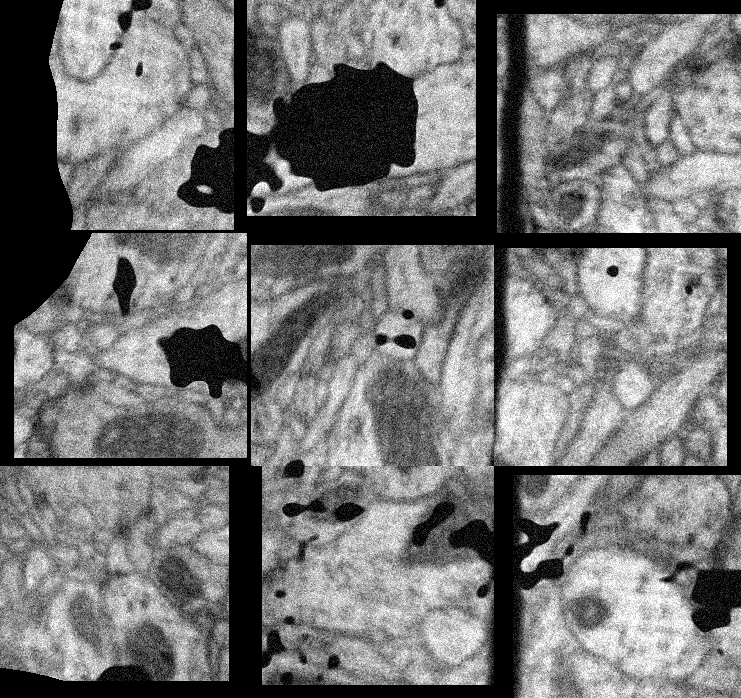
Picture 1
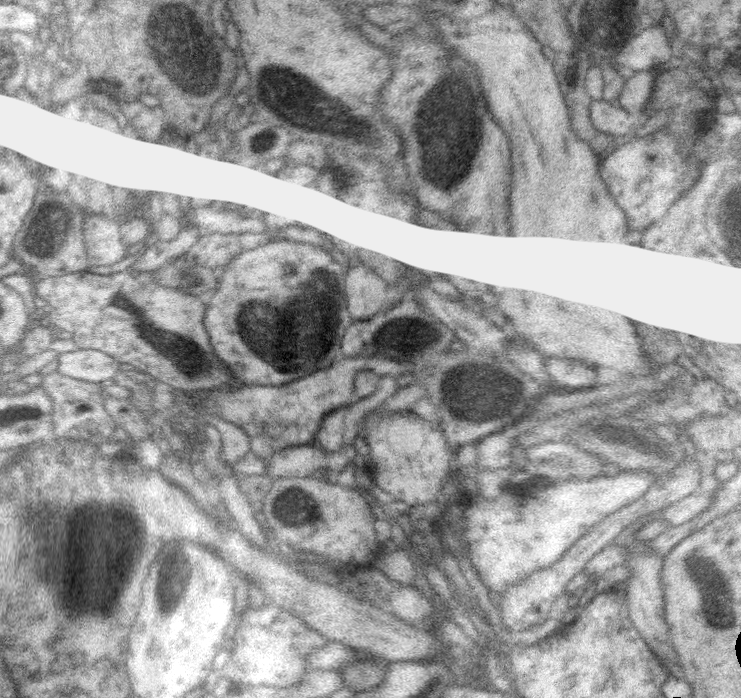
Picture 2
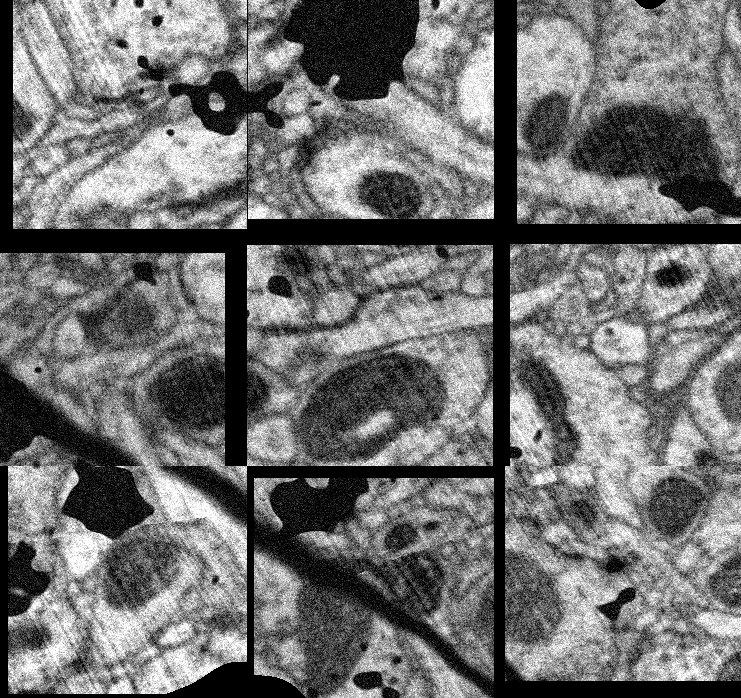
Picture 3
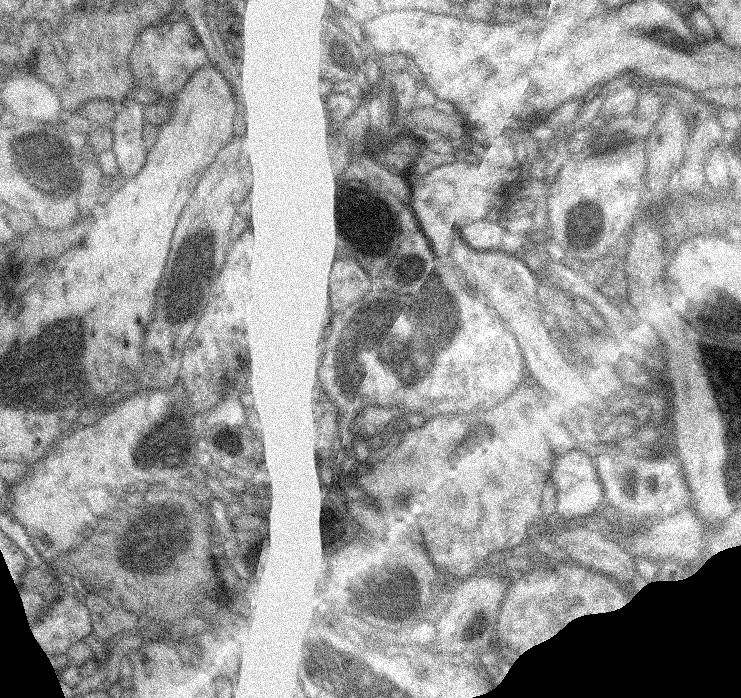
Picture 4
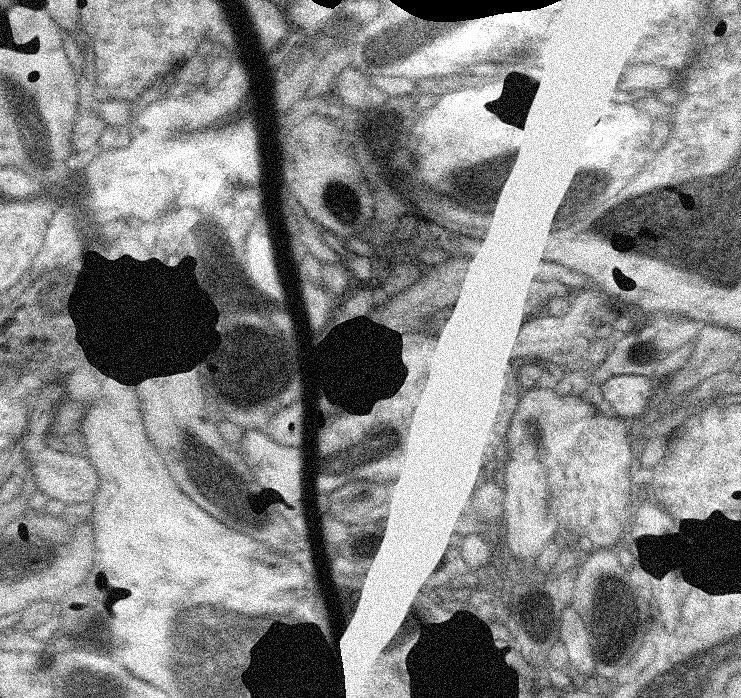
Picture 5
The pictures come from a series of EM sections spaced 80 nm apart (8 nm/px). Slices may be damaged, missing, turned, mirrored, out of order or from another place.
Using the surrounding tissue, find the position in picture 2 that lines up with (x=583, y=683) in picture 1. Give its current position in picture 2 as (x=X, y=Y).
(x=113, y=588)

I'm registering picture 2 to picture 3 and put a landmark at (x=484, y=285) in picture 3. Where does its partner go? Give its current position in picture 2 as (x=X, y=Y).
(x=222, y=434)

